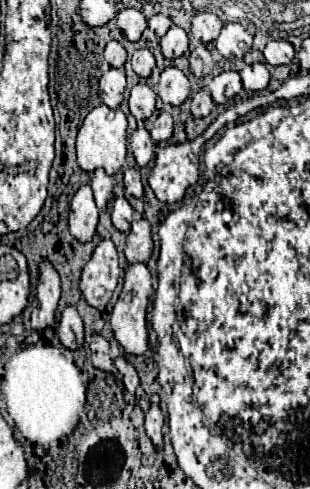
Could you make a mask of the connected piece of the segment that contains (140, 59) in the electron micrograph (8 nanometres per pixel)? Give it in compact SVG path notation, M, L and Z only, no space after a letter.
M138 49L138 51L134 51L134 55L132 55L132 69L140 75L140 77L150 77L150 73L152 73L152 69L156 67L156 61L154 61L154 55L152 55L152 51L150 49Z

